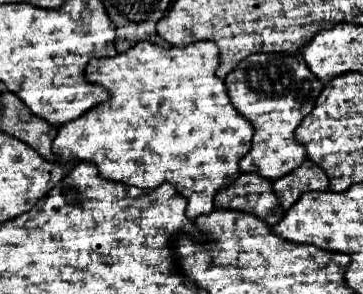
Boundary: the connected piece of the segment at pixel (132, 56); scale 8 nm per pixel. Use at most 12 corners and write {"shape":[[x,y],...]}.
{"shape":[[211,41],[91,59],[111,99],[63,125],[61,163],[171,183],[189,219],[253,127]]}

